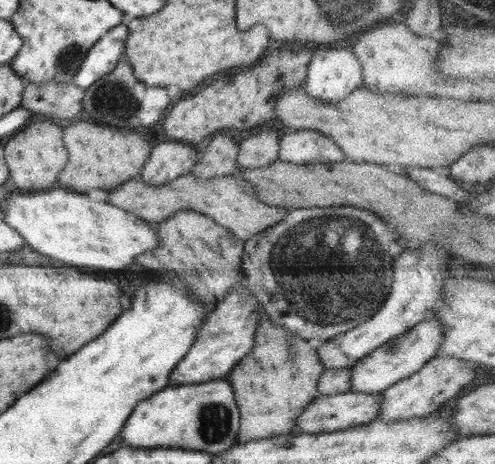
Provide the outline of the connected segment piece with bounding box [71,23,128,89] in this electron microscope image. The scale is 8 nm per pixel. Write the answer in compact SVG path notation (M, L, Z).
M122 23L101 36L96 44L92 45L86 58L82 60L82 65L71 82L80 88L87 89L99 78L112 72L124 54L127 36L128 27Z

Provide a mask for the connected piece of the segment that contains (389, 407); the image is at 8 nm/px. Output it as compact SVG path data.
M434 356L416 374L395 382L381 393L382 402L377 420L398 422L436 414L442 404L454 398L454 394L458 394L458 390L462 390L462 386L466 386L472 380L474 380L474 370L466 362L446 356Z

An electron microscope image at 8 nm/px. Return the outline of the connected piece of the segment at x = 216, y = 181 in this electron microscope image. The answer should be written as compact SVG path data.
M188 173L179 176L168 184L152 186L144 184L139 178L126 180L118 188L107 191L107 202L131 212L138 218L153 225L164 222L174 212L196 211L210 217L216 224L226 227L240 240L247 241L264 229L278 224L290 210L283 207L270 206L256 197L256 187L233 174L214 176L214 178L198 178Z

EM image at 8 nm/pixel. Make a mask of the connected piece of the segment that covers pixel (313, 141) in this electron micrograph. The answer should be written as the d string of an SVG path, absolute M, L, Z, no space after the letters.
M316 130L288 132L280 139L280 162L294 164L340 163L347 160L342 148Z

